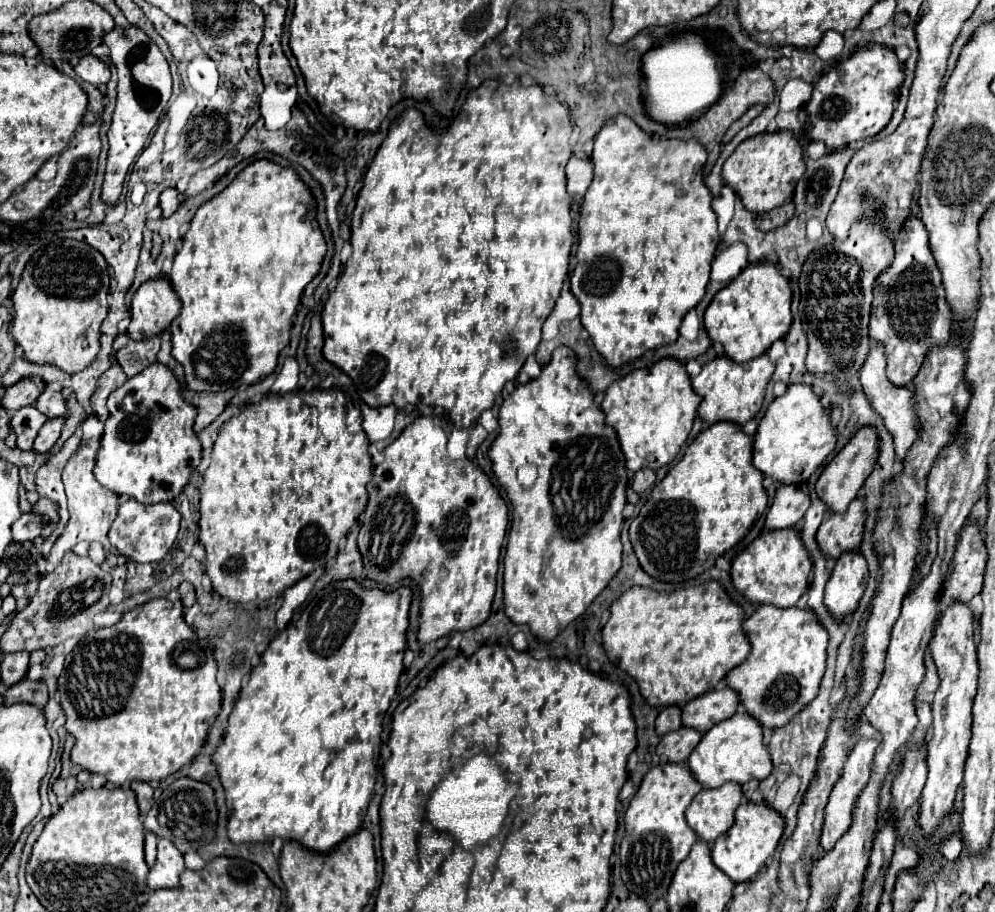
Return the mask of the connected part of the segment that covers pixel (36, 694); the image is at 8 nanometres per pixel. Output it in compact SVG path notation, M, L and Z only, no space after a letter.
M24 678L22 682L10 686L4 694L4 704L18 704L18 702L26 702L26 704L34 704L38 708L44 708L48 702L46 684Z

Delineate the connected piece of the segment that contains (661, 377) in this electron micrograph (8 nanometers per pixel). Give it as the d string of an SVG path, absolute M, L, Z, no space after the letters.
M662 358L648 368L636 368L630 374L624 374L622 378L614 380L604 394L600 408L606 414L606 424L614 426L614 430L618 432L622 452L626 456L626 468L630 472L636 472L642 468L658 470L660 466L664 466L676 458L676 454L680 452L682 444L686 442L686 438L692 430L692 422L696 418L700 402L702 402L702 398L694 392L686 366L676 358Z

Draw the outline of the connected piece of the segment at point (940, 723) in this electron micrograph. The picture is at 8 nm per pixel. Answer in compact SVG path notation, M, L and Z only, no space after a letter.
M952 602L940 616L934 636L928 644L932 660L936 664L940 686L932 702L932 738L928 740L928 780L922 790L918 822L922 830L934 830L942 816L946 816L954 804L956 792L964 778L964 762L970 746L970 706L976 694L978 662L976 662L976 616L966 602Z

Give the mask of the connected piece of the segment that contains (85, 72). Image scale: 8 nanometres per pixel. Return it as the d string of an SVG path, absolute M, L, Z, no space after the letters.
M84 56L84 58L76 64L74 72L76 72L82 80L86 80L86 82L90 82L90 84L94 84L94 86L106 84L106 82L110 80L110 68L108 68L100 58L96 58L96 56Z

